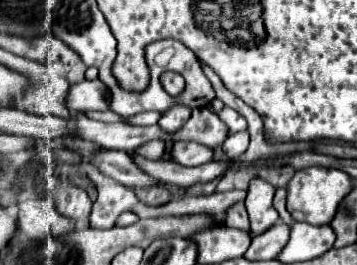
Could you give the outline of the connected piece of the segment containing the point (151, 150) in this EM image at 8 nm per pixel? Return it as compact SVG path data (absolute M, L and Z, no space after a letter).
M150 140L150 142L146 142L144 146L140 146L136 152L138 152L140 156L150 158L150 160L158 160L158 158L162 158L164 150L166 150L166 144L164 144L162 140Z

